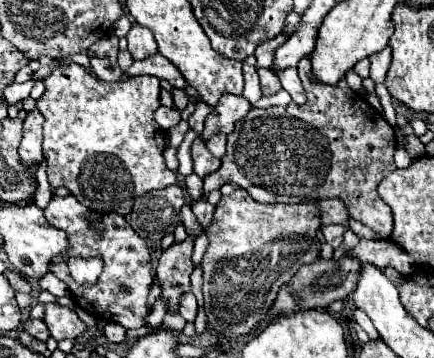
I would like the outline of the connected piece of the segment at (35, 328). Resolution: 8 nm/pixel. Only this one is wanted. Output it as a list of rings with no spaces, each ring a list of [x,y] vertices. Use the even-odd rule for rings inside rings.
[[[27,319],[27,321],[23,323],[23,329],[25,329],[29,335],[33,335],[35,339],[39,339],[39,341],[47,341],[47,339],[49,339],[49,329],[45,327],[45,323],[43,323],[41,319]]]

